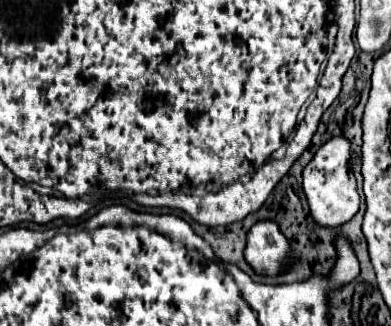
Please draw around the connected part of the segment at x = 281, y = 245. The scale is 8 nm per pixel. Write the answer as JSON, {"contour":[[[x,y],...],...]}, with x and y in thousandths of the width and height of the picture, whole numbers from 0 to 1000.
{"contour":[[[657,678],[632,709],[627,794],[668,844],[703,844],[734,788],[739,745],[703,678]]]}

